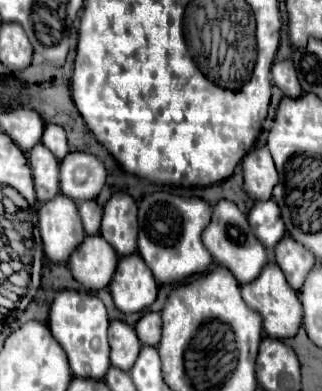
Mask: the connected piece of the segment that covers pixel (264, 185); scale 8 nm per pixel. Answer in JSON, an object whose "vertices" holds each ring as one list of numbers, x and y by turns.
{"vertices":[[265,146,253,148,241,162,243,166,243,188,253,200,269,200,271,190,277,184,279,176,273,164,273,158]]}

